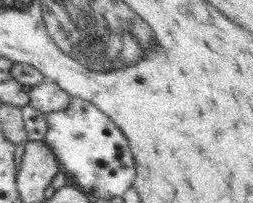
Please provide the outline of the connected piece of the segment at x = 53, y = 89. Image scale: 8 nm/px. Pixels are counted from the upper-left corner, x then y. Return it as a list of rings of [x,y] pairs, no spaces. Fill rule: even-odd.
[[[45,78],[29,90],[29,105],[37,110],[48,112],[63,110],[69,106],[71,97],[56,82]]]

